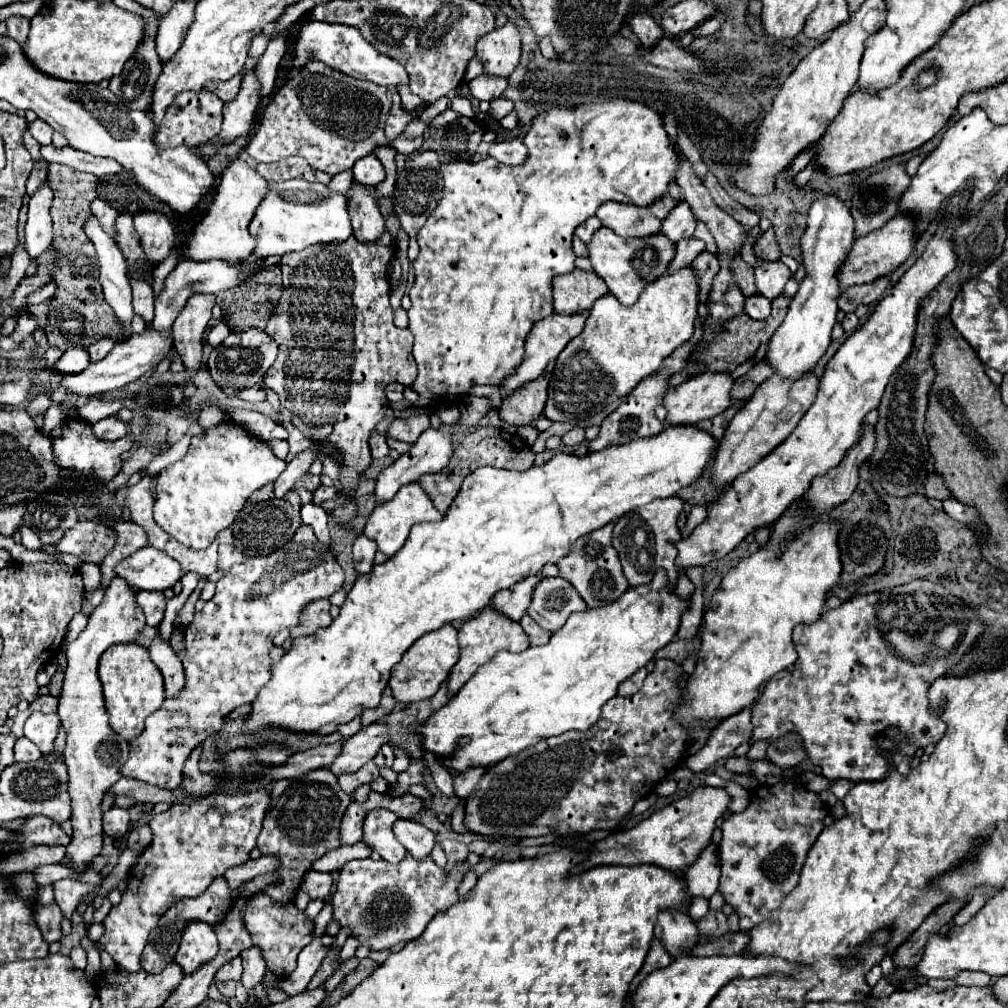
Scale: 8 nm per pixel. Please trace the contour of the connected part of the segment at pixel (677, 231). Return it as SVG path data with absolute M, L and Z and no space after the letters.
M684 200L668 214L666 220L662 222L662 234L664 234L668 240L674 240L674 244L676 244L678 240L692 238L694 228L696 228L696 218L694 218L690 206L688 206Z

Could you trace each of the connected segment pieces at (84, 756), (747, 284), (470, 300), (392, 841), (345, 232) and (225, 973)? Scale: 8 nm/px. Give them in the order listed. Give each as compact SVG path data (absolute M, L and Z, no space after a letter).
M118 578L110 582L102 602L92 612L86 630L70 644L66 644L68 668L64 676L64 688L58 704L58 716L62 720L66 732L66 750L64 764L68 766L68 792L72 798L72 842L66 846L66 860L70 868L76 872L84 872L92 860L102 850L102 810L100 804L104 794L120 780L118 766L126 762L128 756L128 740L116 734L108 726L108 712L104 708L102 684L98 680L98 660L106 648L120 642L134 642L142 632L144 612L138 608L134 600L136 592L126 584L126 580Z
M734 258L734 260L730 262L730 266L732 266L732 272L734 272L734 284L738 284L746 296L756 294L752 268L750 268L748 264L744 264L742 258Z
M614 98L610 102L602 104L584 104L578 108L550 108L548 112L542 112L536 116L528 136L524 138L524 144L530 150L530 158L522 166L506 166L496 162L494 158L484 158L480 162L466 162L466 160L454 160L442 166L444 174L444 196L432 216L426 220L426 224L418 232L418 244L420 244L420 254L412 262L414 266L414 286L410 288L410 300L412 308L408 310L408 330L414 334L414 360L418 364L418 376L412 382L412 390L418 392L420 398L428 398L432 402L440 402L436 398L450 398L448 402L458 402L468 396L468 390L478 384L494 384L502 386L504 378L514 374L514 370L522 364L522 350L528 332L532 330L534 322L542 320L544 316L552 314L552 278L556 274L566 274L574 270L574 252L572 252L572 236L576 226L586 222L590 216L596 214L598 206L602 206L608 200L614 202L624 202L624 204L634 204L634 206L650 206L656 198L660 198L666 190L668 184L674 182L674 172L678 170L678 152L674 146L670 146L668 136L664 132L664 122L658 112L652 108L632 102L632 100L622 100Z
M374 808L368 812L364 822L364 842L372 846L374 852L378 852L386 862L398 864L406 858L406 848L394 838L392 824L398 820L394 812L384 808Z
M306 180L270 182L270 188L262 198L262 206L256 208L254 220L250 222L250 232L258 238L254 256L282 256L288 252L304 250L312 244L344 242L352 236L346 204L348 198L344 194L330 194L328 186L324 184L312 184Z
M234 958L234 960L230 960L228 964L224 964L224 966L216 972L214 980L216 980L216 982L240 980L240 976L242 976L242 960L240 960L240 958Z

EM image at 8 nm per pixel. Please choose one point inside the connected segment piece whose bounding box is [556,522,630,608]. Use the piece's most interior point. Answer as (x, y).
(593, 567)

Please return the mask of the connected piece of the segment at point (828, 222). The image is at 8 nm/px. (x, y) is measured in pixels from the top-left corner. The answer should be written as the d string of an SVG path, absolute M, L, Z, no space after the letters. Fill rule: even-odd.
M822 196L812 202L808 210L808 228L802 236L802 256L806 266L806 278L800 282L800 290L794 296L784 322L776 328L768 342L764 362L774 368L774 372L788 380L798 380L808 372L814 372L818 360L830 346L830 332L836 324L840 282L838 270L854 242L854 218L848 206L836 196Z

